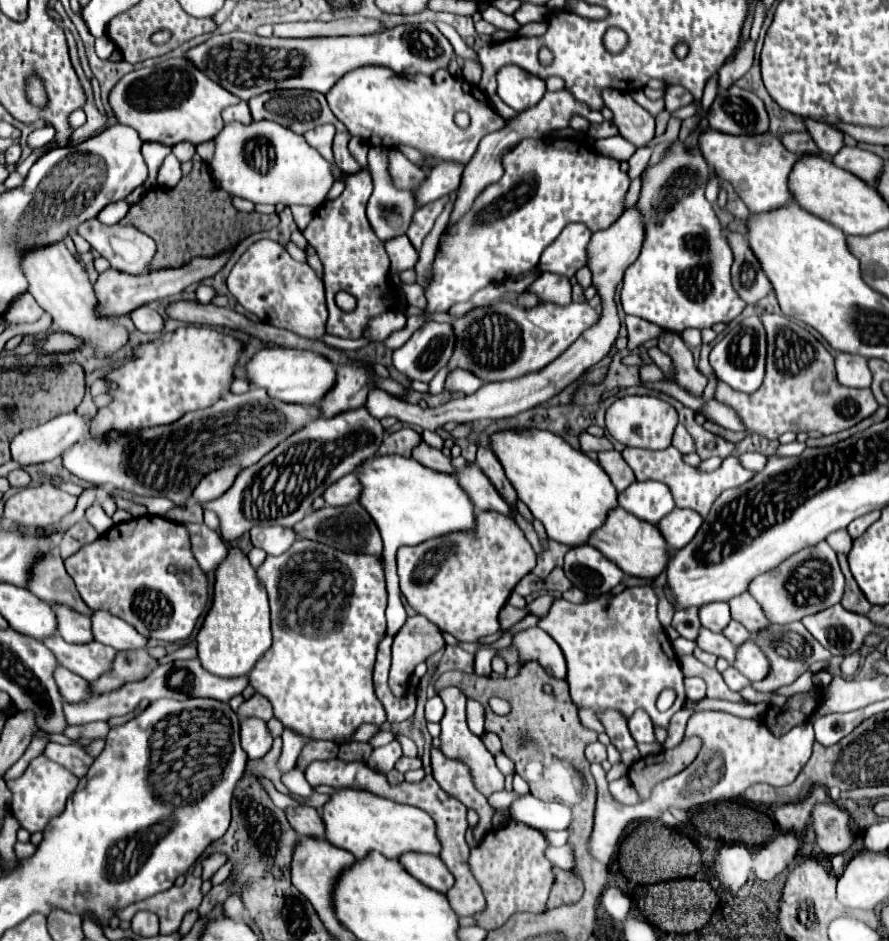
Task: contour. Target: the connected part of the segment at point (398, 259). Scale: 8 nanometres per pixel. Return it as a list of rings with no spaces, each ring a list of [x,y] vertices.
[[[398,236],[386,242],[386,252],[390,256],[390,280],[400,286],[400,272],[416,266],[418,250],[410,244],[408,236]]]

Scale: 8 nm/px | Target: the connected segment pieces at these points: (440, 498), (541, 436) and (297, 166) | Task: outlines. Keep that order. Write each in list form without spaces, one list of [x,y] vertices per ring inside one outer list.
[[[374,456],[368,464],[354,470],[362,486],[360,504],[376,522],[384,540],[384,566],[386,566],[386,589],[388,593],[388,636],[396,636],[398,628],[406,622],[406,610],[400,600],[396,553],[400,546],[416,546],[436,536],[444,536],[456,530],[474,528],[474,506],[468,494],[456,484],[452,474],[436,472],[414,458],[404,456]]]
[[[530,428],[530,430],[494,432],[488,436],[488,440],[490,440],[490,450],[500,460],[508,480],[512,482],[514,490],[518,492],[518,500],[522,500],[530,508],[532,516],[544,524],[550,540],[556,540],[556,542],[568,544],[568,546],[582,546],[582,544],[586,544],[588,536],[604,524],[608,512],[618,506],[618,492],[612,486],[604,468],[600,464],[592,462],[580,450],[574,450],[560,436],[546,432],[546,430]]]
[[[260,120],[252,124],[230,122],[214,138],[216,152],[210,162],[214,180],[232,196],[242,196],[254,204],[304,204],[310,208],[320,206],[332,184],[332,164],[322,158],[306,140],[276,122]]]

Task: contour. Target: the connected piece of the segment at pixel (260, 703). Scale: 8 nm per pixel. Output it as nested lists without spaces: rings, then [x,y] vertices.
[[[254,694],[250,700],[246,700],[240,708],[238,708],[238,716],[240,718],[250,718],[250,716],[256,716],[256,718],[262,718],[262,720],[270,720],[272,718],[272,704],[268,702],[268,698],[260,696],[260,694]]]

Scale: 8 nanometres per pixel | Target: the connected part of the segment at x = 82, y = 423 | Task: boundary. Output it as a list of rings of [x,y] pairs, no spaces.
[[[62,414],[42,426],[22,430],[10,444],[12,458],[20,466],[54,460],[64,448],[80,442],[88,434],[90,420],[78,414]]]

